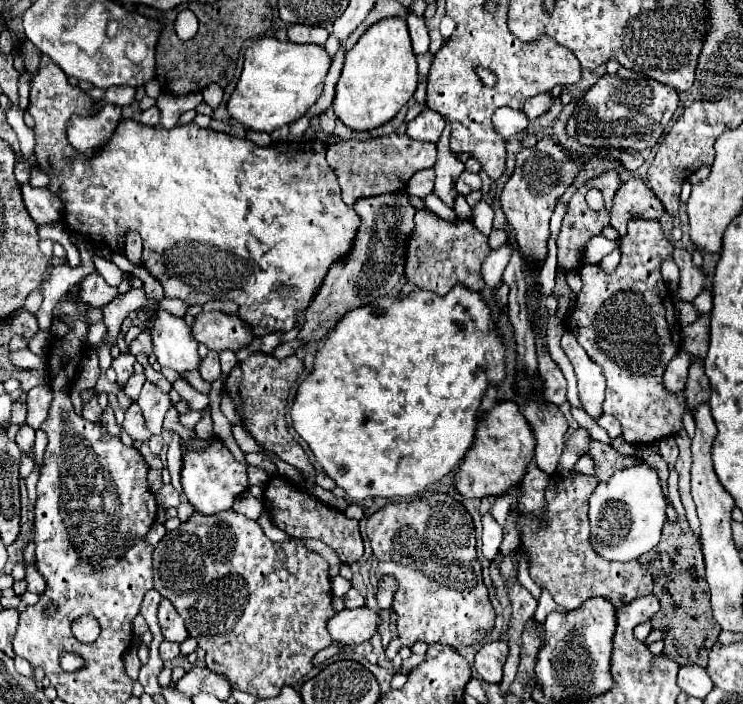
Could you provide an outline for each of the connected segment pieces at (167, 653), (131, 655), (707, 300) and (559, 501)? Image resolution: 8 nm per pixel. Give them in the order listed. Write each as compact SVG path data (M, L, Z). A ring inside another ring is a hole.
M163 641L159 653L161 653L161 659L163 659L163 661L169 661L169 659L175 659L175 657L181 655L179 645L177 645L177 643L171 643L171 641Z
M131 647L125 655L125 673L135 681L137 675L139 675L139 669L141 669L141 663L139 663L139 657L137 657L137 651Z
M703 291L703 293L699 293L693 301L693 307L697 309L697 313L699 315L703 315L703 313L709 313L711 311L711 307L713 307L713 301L711 301L711 291Z
M565 471L565 475L551 475L545 487L545 517L535 519L533 515L519 513L517 529L521 533L521 549L527 557L531 579L549 591L553 601L565 609L573 611L583 605L589 597L605 597L615 607L629 603L635 597L649 595L653 591L651 573L639 563L615 563L599 557L589 543L589 519L587 501L597 487L597 477Z

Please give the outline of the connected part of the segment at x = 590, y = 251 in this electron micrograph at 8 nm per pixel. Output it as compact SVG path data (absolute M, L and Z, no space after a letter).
M601 235L593 237L587 245L585 245L585 261L587 263L599 263L607 253L611 253L617 247L617 241L609 241Z

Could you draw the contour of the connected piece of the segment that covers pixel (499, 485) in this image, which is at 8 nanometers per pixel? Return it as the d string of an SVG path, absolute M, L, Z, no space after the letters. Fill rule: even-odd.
M497 401L497 405L489 411L483 411L477 415L479 423L477 423L477 431L475 431L475 441L473 447L469 447L469 455L465 455L465 459L461 461L459 473L455 473L455 489L459 495L471 499L471 497L501 497L505 495L505 491L513 485L517 485L517 481L525 475L525 463L529 463L533 459L533 431L527 423L527 419L521 415L519 405L515 401Z

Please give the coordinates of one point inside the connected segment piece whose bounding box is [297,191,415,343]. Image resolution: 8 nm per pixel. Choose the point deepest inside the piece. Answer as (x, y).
(376, 264)

